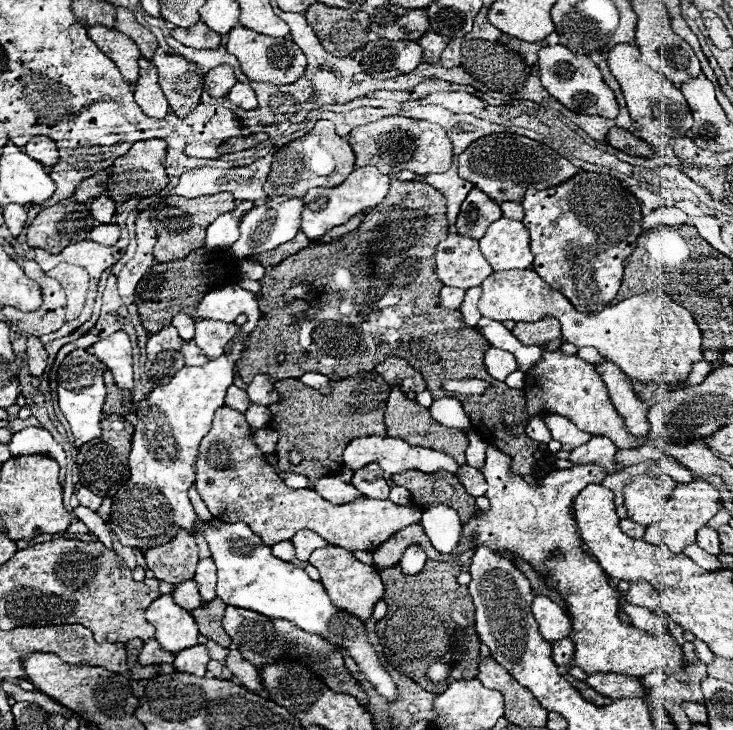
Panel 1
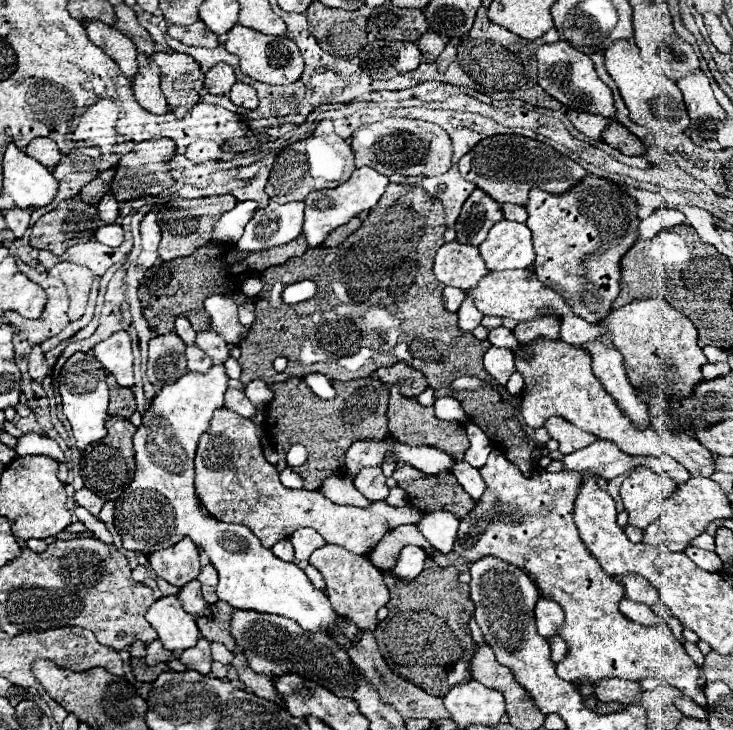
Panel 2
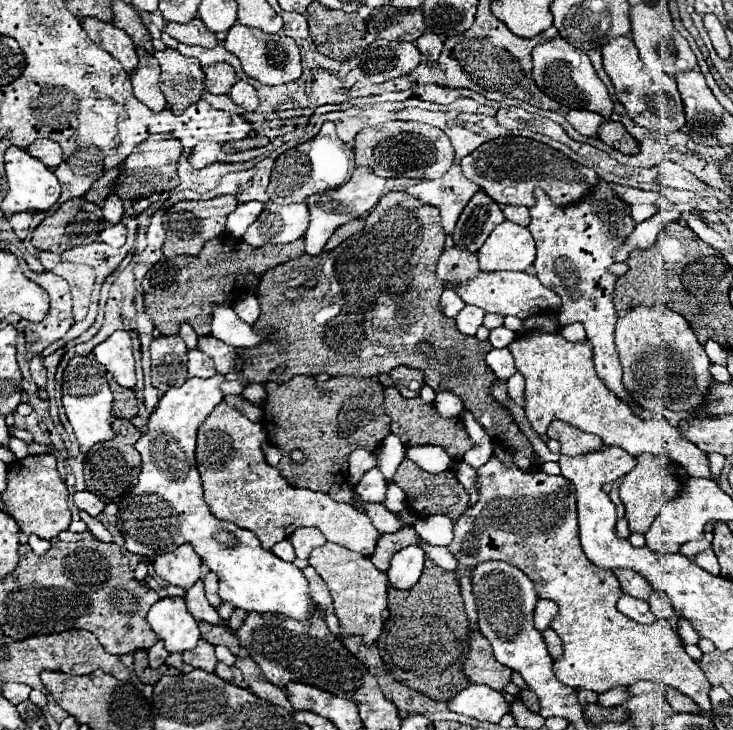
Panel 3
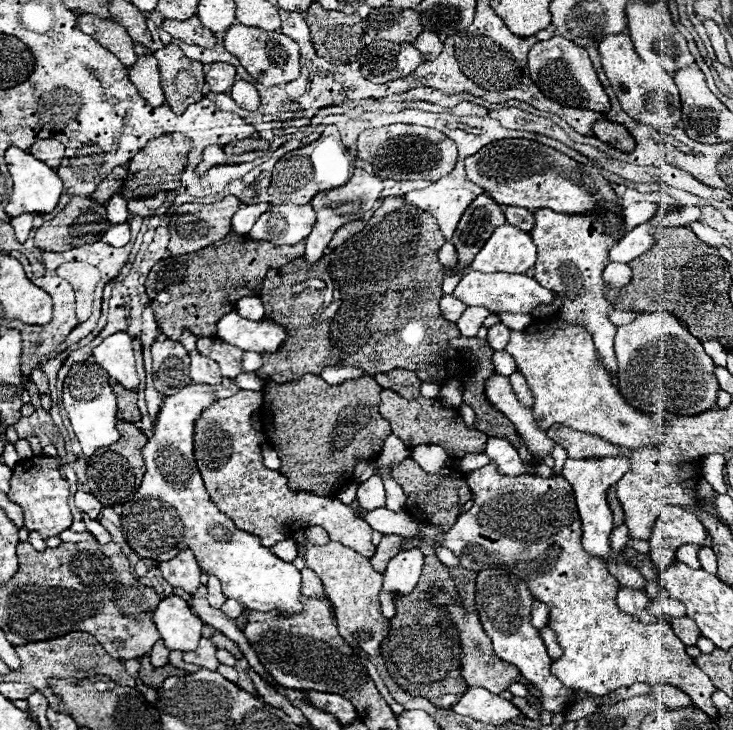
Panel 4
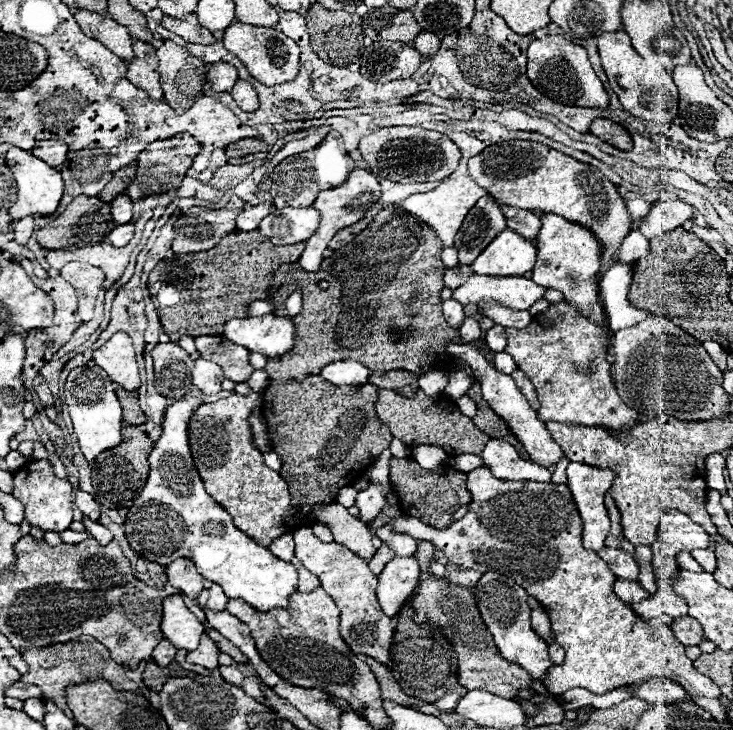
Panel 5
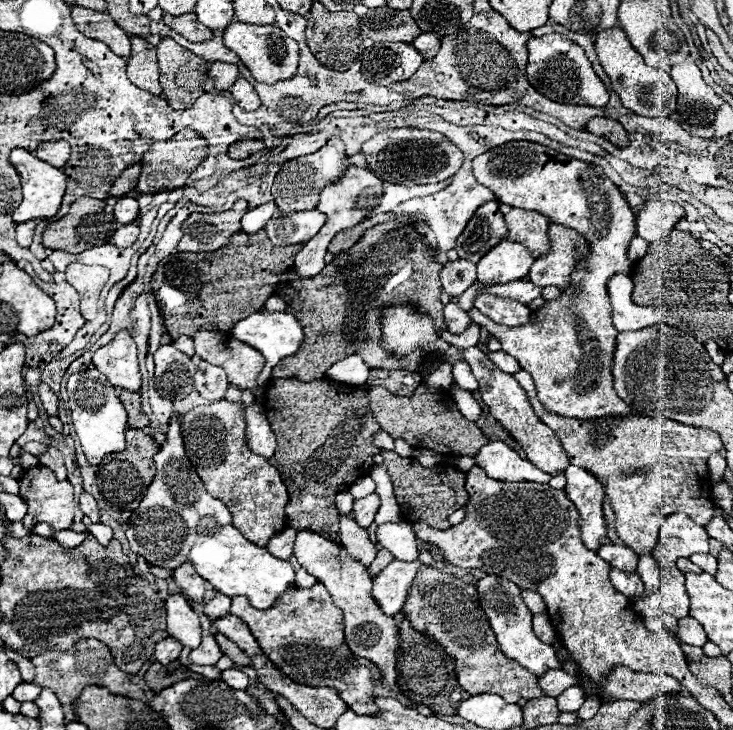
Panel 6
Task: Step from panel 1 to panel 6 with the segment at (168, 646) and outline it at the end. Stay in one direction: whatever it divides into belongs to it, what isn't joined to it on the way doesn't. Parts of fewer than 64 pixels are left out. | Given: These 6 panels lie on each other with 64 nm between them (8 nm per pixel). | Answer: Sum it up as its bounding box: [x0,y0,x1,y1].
[166,594,202,648]

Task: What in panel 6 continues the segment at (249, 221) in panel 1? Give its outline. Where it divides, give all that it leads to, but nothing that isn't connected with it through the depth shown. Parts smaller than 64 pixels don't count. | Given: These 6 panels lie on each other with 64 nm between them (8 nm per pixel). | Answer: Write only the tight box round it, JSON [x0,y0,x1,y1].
[264,210,326,246]

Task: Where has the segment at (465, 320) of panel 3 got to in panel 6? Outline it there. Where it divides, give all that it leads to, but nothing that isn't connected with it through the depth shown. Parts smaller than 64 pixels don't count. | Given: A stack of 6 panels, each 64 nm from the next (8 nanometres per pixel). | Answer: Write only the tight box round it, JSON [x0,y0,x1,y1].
[448,324,480,350]

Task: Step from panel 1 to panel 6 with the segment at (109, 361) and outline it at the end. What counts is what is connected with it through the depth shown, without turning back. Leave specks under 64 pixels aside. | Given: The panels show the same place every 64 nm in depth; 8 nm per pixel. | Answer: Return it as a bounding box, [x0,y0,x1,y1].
[92,332,142,392]

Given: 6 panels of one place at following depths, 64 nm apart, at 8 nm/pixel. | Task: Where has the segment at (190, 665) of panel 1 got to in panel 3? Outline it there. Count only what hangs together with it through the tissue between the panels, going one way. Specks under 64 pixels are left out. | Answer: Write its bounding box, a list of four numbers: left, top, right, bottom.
[184,638,218,672]

